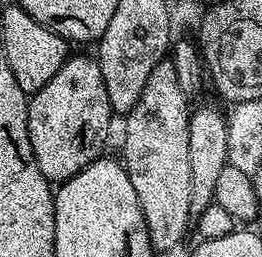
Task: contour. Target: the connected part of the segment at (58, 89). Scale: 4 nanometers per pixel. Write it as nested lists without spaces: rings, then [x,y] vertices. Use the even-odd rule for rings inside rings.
[[[67,56],[66,62],[40,87],[40,91],[30,97],[30,110],[28,111],[28,131],[32,139],[32,151],[36,155],[36,163],[40,163],[40,171],[51,183],[67,181],[84,167],[103,156],[107,148],[108,125],[112,116],[108,87],[104,87],[104,75],[100,75],[100,67],[93,56],[74,57]]]

